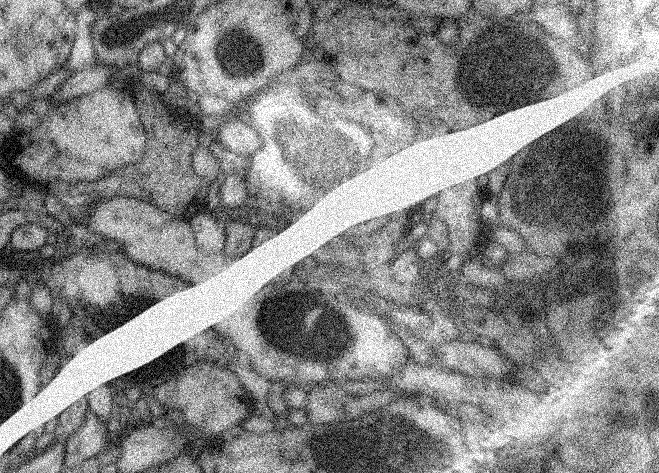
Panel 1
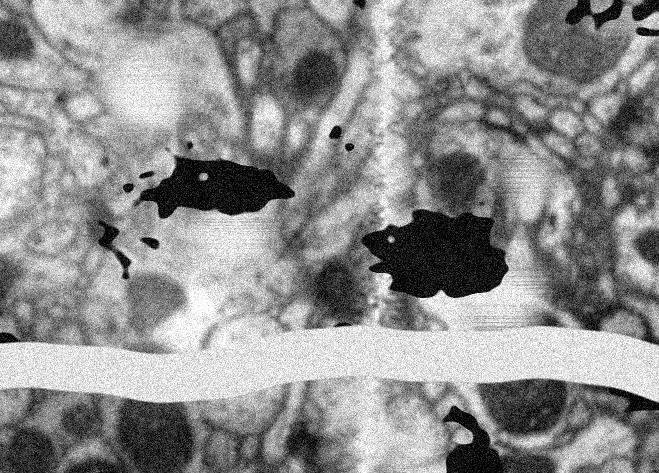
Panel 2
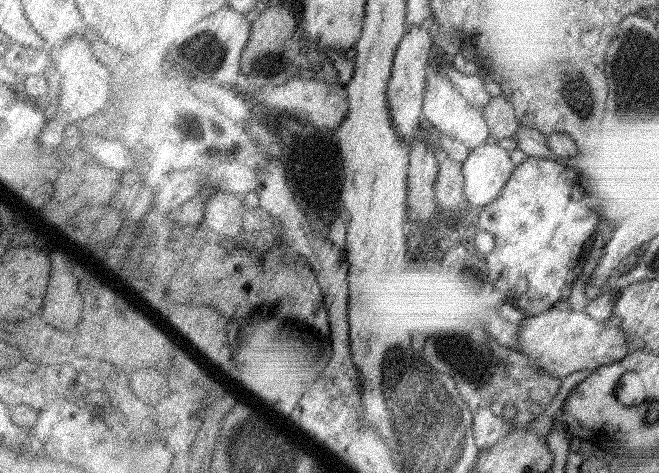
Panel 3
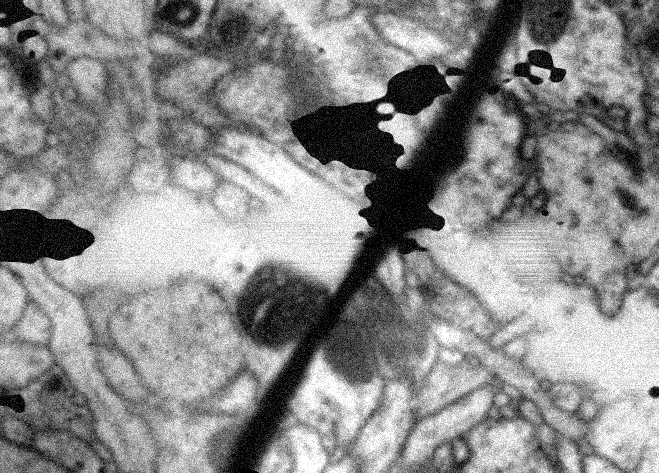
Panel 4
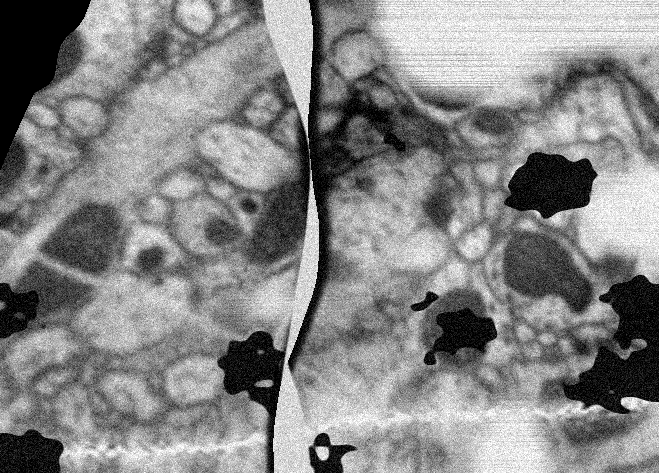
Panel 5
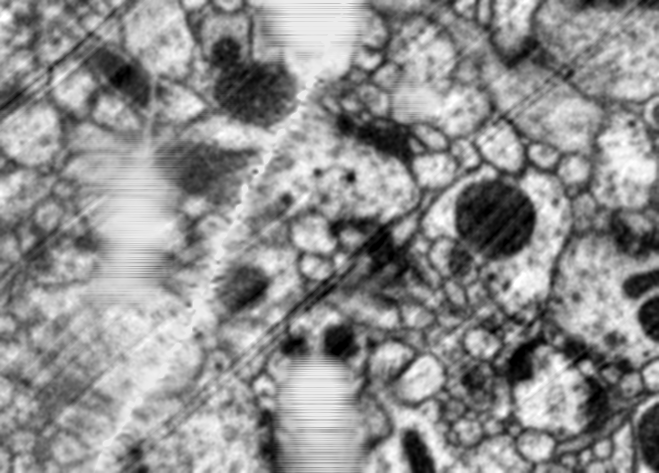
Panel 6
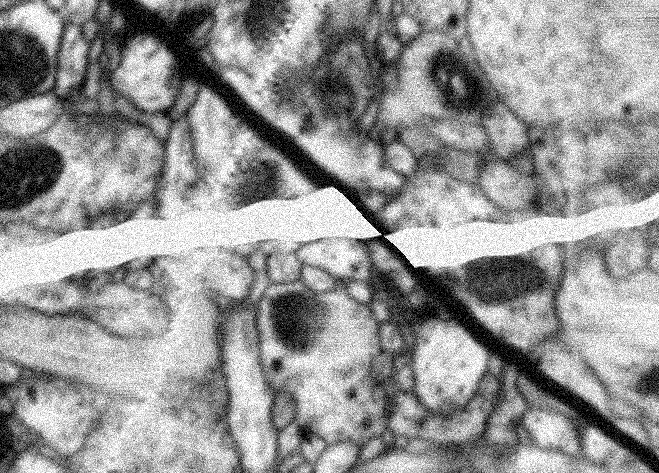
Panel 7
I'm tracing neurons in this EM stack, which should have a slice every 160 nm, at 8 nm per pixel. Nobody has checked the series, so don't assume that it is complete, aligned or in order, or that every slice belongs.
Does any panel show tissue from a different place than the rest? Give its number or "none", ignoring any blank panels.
1

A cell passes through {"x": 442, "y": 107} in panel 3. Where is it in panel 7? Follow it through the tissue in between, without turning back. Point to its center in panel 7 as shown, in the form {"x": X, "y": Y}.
{"x": 227, "y": 274}

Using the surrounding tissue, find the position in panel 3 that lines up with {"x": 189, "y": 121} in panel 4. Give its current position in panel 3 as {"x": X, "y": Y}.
{"x": 198, "y": 155}

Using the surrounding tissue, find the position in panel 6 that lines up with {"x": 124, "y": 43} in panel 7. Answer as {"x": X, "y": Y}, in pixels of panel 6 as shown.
{"x": 568, "y": 417}

